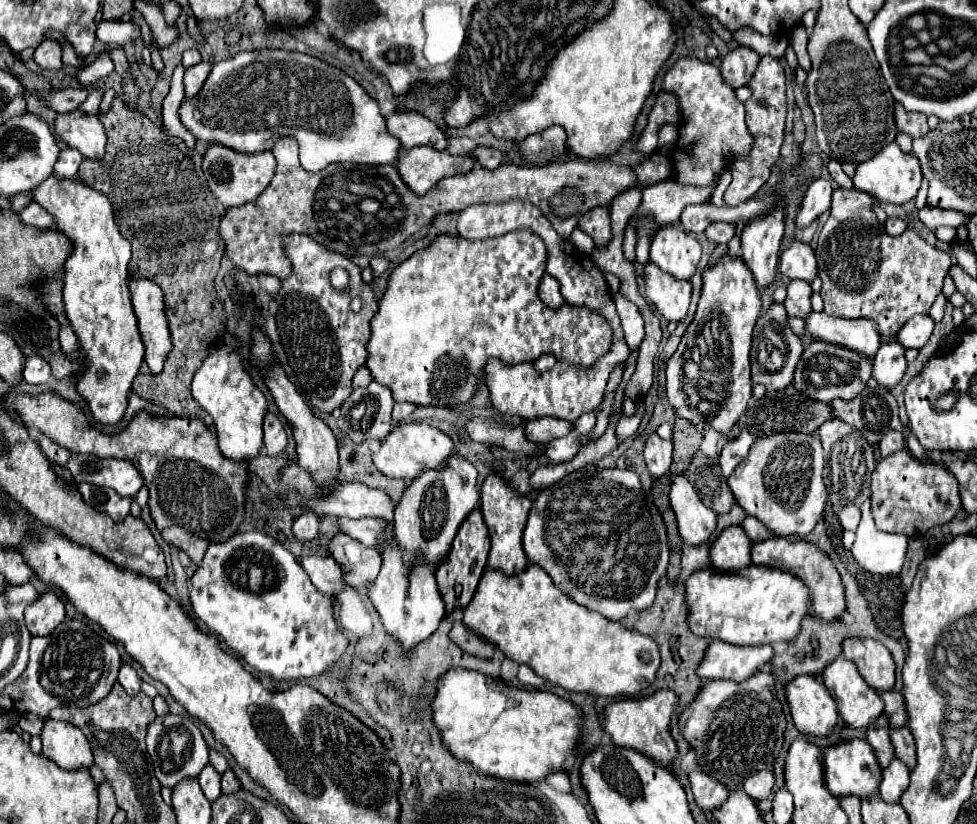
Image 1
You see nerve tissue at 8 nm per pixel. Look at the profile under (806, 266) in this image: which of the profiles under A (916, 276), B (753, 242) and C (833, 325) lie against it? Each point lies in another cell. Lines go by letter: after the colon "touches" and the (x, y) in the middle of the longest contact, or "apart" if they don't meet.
A: touches (816, 262)
B: touches (778, 260)
C: apart

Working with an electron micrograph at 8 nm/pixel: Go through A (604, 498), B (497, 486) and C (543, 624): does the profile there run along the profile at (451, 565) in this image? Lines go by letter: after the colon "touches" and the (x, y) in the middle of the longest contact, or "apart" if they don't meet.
A: apart
B: touches (487, 533)
C: touches (475, 589)

